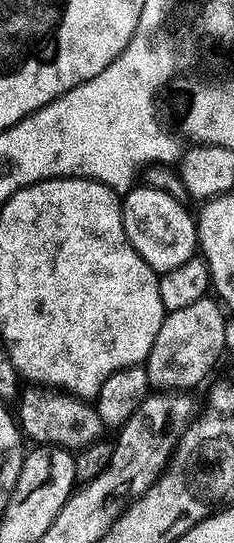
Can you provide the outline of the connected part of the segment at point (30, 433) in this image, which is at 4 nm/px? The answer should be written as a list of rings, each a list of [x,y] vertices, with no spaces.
[[[27,385],[18,392],[17,422],[22,434],[32,444],[51,444],[68,449],[80,449],[101,439],[105,428],[101,417],[90,402],[70,393],[60,393],[46,385]]]

